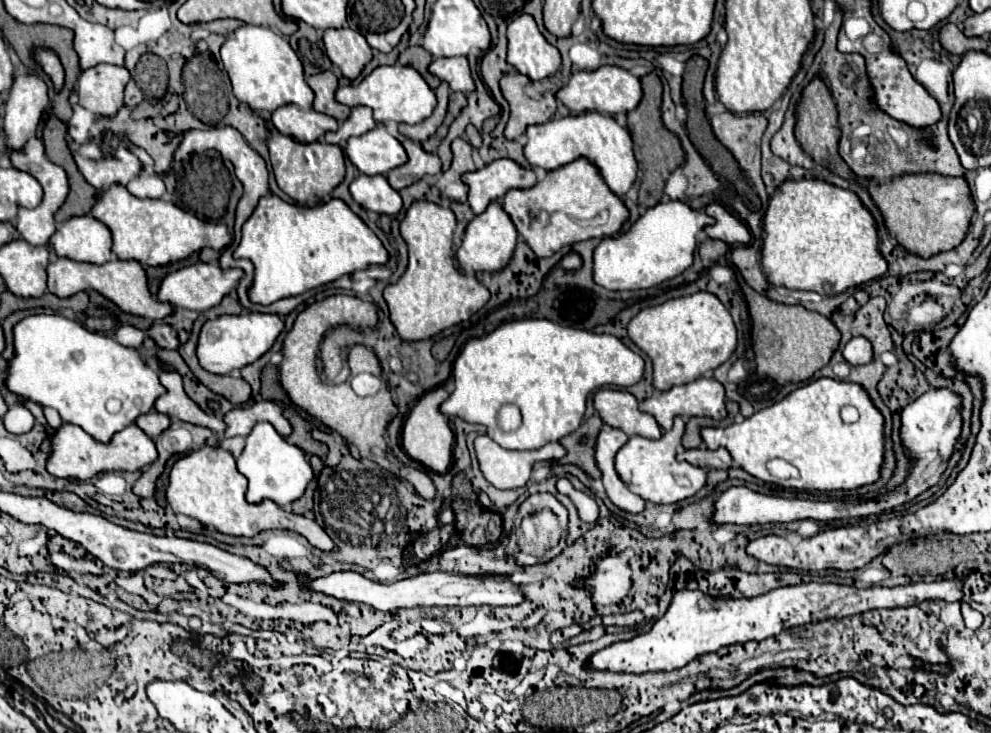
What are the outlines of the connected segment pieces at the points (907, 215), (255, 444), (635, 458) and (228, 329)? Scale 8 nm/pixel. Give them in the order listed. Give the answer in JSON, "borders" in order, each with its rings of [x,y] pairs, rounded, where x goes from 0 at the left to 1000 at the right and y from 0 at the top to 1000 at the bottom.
{"borders":[[[[911,237],[897,251],[883,251],[877,265],[889,286],[897,319],[907,336],[929,352],[939,352],[948,344],[966,338],[972,330],[984,289],[974,243],[952,237]]],[[[261,576],[249,595],[249,606],[239,625],[239,641],[251,655],[249,666],[249,682],[251,685],[263,685],[267,679],[280,685],[286,693],[292,693],[294,685],[298,685],[310,666],[310,660],[316,652],[316,641],[312,636],[310,622],[300,608],[292,606],[271,576]]],[[[683,568],[679,576],[679,584],[669,589],[665,600],[637,595],[633,606],[623,617],[621,641],[627,649],[627,655],[635,663],[637,671],[645,674],[649,682],[659,685],[659,688],[681,688],[699,677],[711,663],[713,644],[709,638],[701,638],[699,633],[685,630],[681,625],[681,611],[683,606],[687,606],[689,584],[691,584],[691,576],[687,568]]],[[[251,426],[241,431],[221,431],[217,437],[209,437],[203,447],[199,467],[201,497],[215,510],[231,510],[233,505],[241,505],[263,488],[275,472],[284,450],[286,437],[280,428]]]]}

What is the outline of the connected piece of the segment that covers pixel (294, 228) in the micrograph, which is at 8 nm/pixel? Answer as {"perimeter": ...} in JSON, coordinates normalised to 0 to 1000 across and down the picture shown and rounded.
{"perimeter":[[[271,265],[261,273],[261,281],[245,306],[243,330],[235,352],[249,352],[257,363],[257,382],[251,396],[253,412],[273,415],[374,360],[388,360],[393,347],[378,317],[344,270],[334,270],[324,281],[312,284],[290,278],[282,267]]]}

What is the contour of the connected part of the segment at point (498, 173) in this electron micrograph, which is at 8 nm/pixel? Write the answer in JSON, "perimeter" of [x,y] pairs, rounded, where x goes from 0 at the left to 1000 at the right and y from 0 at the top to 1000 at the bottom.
{"perimeter":[[[504,216],[479,235],[469,235],[467,248],[473,254],[473,281],[477,292],[483,292],[493,276],[506,273],[512,259],[536,256],[542,248],[542,240],[516,216]]]}

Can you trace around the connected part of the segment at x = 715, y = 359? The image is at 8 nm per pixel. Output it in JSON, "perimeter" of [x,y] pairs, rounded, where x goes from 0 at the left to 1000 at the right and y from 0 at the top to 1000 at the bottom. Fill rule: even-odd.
{"perimeter":[[[701,398],[677,407],[665,417],[649,420],[633,445],[635,461],[659,494],[659,527],[675,532],[693,524],[707,510],[728,499],[744,472],[744,450],[730,412],[717,398]]]}

